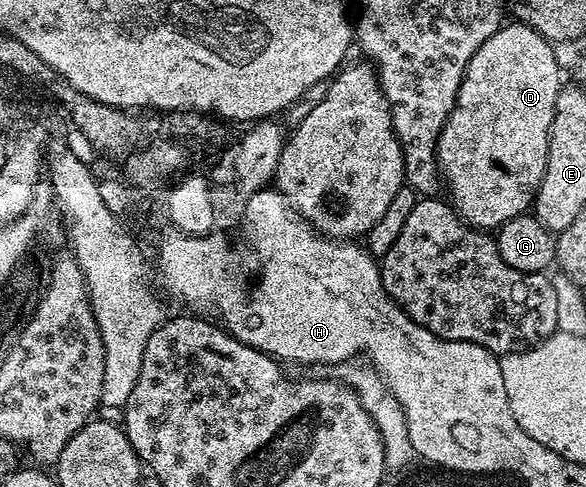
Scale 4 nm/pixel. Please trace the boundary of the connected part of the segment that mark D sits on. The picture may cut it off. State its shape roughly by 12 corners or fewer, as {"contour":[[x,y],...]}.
{"contour":[[508,21],[436,146],[450,202],[498,229],[535,204],[557,48]]}

